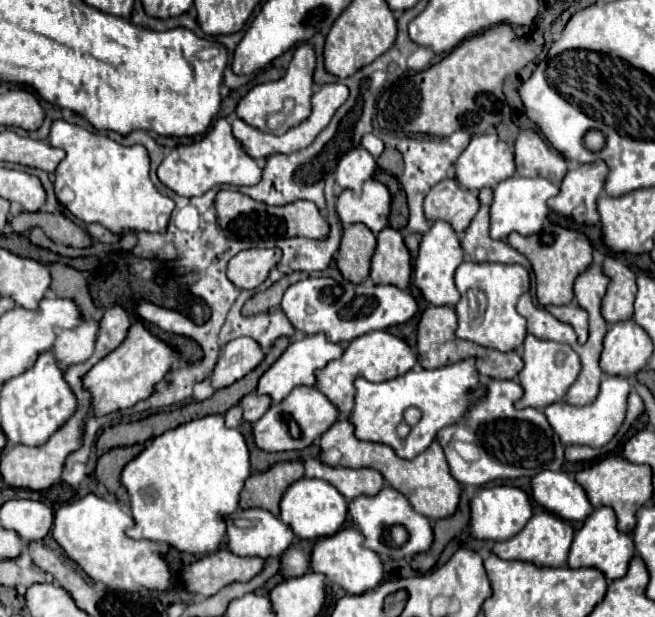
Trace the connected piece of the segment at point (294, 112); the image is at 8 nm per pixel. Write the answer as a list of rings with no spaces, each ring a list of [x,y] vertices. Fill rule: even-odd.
[[[304,42],[296,48],[294,52],[294,58],[286,70],[286,76],[276,80],[276,82],[266,82],[266,84],[258,84],[254,86],[236,106],[236,114],[250,126],[262,130],[262,132],[268,132],[268,134],[284,134],[288,128],[300,124],[302,120],[306,120],[312,112],[312,94],[314,94],[314,80],[312,80],[312,74],[314,74],[314,64],[316,64],[316,54],[314,54],[314,46]],[[286,100],[292,100],[294,106],[288,110],[288,114],[284,116],[284,120],[280,122],[278,128],[270,128],[268,126],[268,116],[272,114],[278,114],[284,110],[286,106]]]

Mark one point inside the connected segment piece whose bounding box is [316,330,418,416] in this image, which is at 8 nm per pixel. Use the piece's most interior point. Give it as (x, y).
(377, 356)

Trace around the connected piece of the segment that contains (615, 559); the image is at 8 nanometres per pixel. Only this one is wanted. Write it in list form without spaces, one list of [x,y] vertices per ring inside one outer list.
[[[596,508],[574,536],[570,556],[568,556],[568,566],[598,568],[600,572],[604,572],[604,576],[608,580],[616,580],[628,572],[628,564],[632,558],[634,558],[634,542],[628,534],[624,534],[616,528],[614,510],[612,508]]]

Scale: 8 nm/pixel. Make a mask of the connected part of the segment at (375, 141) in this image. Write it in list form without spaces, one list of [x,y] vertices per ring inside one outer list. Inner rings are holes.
[[[364,134],[364,138],[362,138],[362,146],[364,146],[374,158],[378,158],[378,156],[382,154],[382,150],[384,150],[382,140],[380,140],[378,136],[374,136],[374,134]]]

